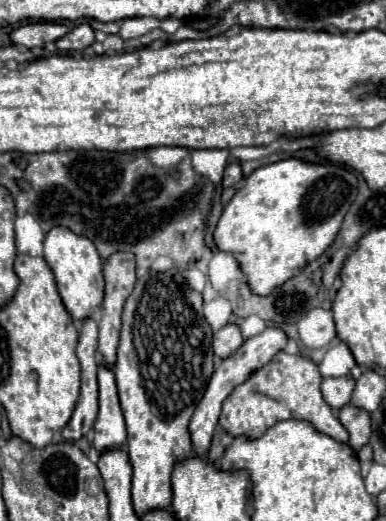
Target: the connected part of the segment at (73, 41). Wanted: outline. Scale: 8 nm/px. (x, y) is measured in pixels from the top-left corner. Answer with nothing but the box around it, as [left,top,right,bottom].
[56,24,94,52]

